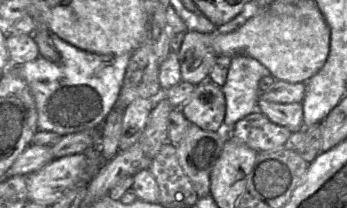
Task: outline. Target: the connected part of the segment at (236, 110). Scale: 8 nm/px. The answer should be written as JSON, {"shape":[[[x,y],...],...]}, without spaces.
{"shape":[[[244,55],[231,57],[227,79],[221,87],[226,112],[217,134],[223,137],[228,135],[231,133],[230,128],[237,121],[258,110],[259,80],[270,75],[270,71],[252,57]]]}

